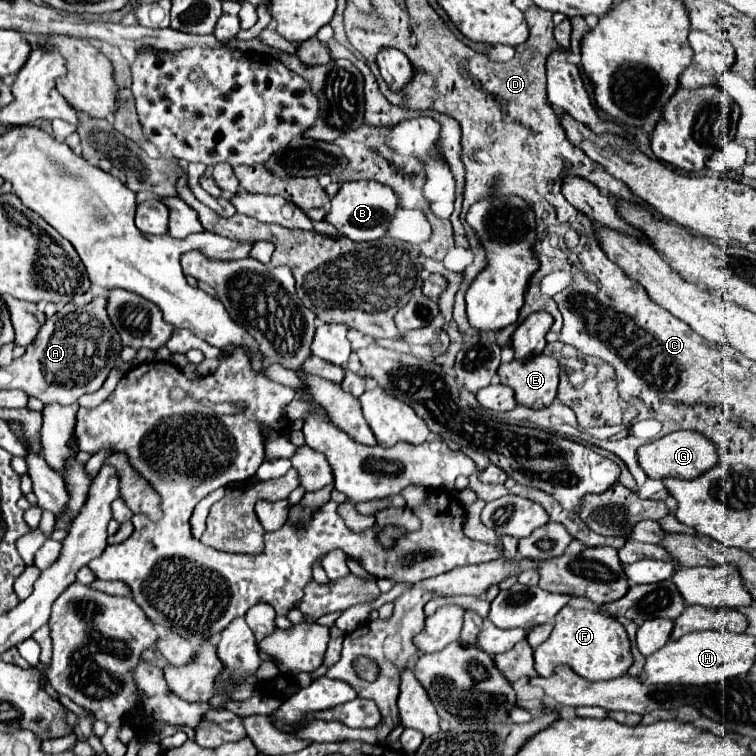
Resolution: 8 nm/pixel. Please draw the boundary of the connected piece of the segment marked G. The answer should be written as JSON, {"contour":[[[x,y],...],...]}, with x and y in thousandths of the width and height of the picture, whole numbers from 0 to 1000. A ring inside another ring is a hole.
{"contour":[[[897,569],[897,571],[889,571],[889,574],[870,579],[868,585],[847,590],[844,593],[844,611],[857,632],[915,635],[915,632],[923,632],[926,627],[931,627],[934,622],[939,622],[950,611],[950,601],[947,601],[947,590],[937,579],[931,579],[929,574],[913,571],[913,569]]]}

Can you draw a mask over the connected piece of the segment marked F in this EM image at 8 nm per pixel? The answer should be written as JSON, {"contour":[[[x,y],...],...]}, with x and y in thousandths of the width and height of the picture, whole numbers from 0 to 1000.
{"contour":[[[746,802],[735,812],[735,828],[722,849],[706,860],[709,886],[714,894],[725,897],[733,892],[733,884],[751,878],[762,892],[775,899],[807,899],[831,889],[839,870],[833,862],[833,847],[825,828],[794,807],[759,807]]]}

